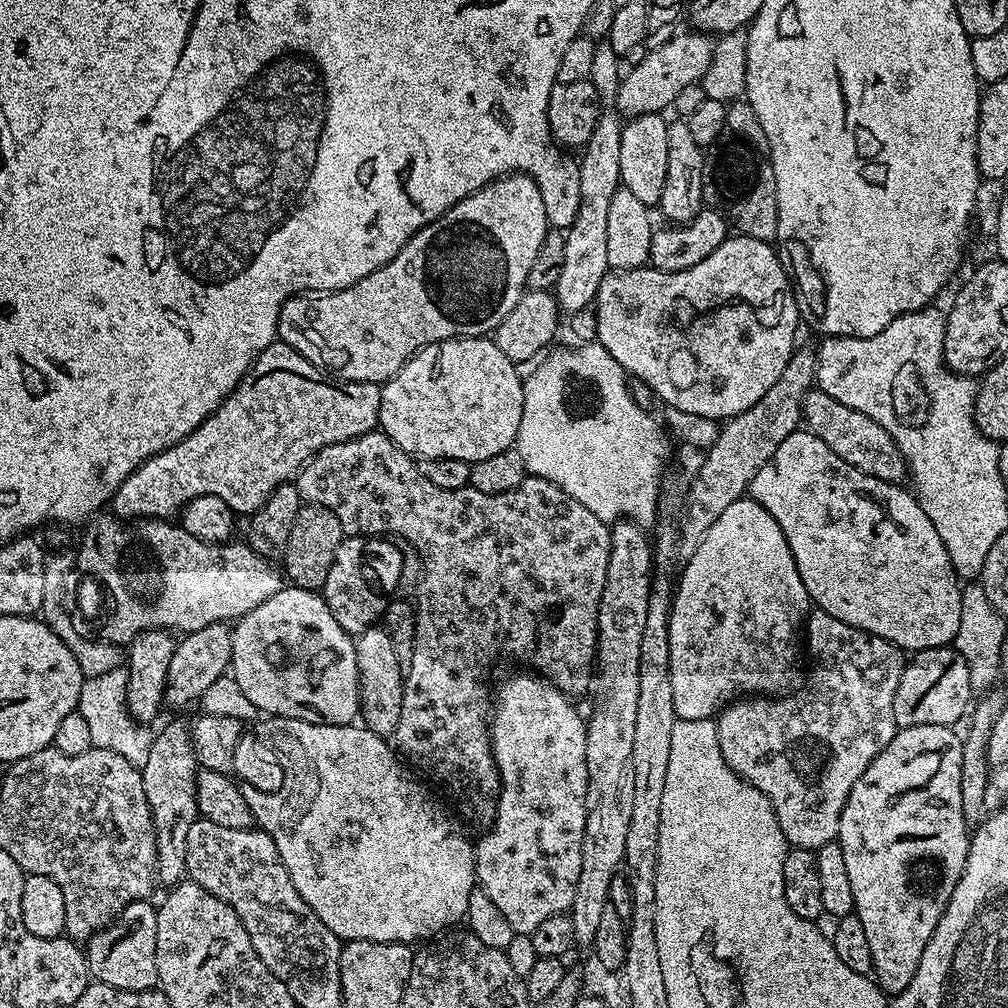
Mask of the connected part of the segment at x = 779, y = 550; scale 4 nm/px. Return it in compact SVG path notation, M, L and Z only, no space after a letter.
M741 498L730 502L730 506L726 506L726 510L722 510L718 522L714 522L714 526L710 526L710 530L706 530L706 538L702 538L702 546L698 546L698 550L694 550L694 554L683 565L684 573L680 576L680 585L675 585L674 595L671 597L672 613L668 619L668 629L670 630L670 687L674 690L674 710L677 717L681 720L706 720L715 717L717 713L728 707L737 698L743 697L745 694L755 694L760 698L783 698L799 689L802 684L802 668L800 672L800 656L802 660L802 644L796 641L796 635L801 635L802 625L805 623L806 617L810 611L810 601L808 591L802 582L802 574L798 574L798 566L794 562L794 554L790 550L790 546L786 542L786 534L782 534L782 526L778 526L778 522L774 522L774 518L767 512L757 500L751 498Z

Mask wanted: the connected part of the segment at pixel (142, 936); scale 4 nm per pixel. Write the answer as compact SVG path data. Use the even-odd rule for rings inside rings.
M151 899L135 900L114 923L96 933L86 944L89 973L99 983L118 990L151 992L160 983L156 965L158 946L157 905Z

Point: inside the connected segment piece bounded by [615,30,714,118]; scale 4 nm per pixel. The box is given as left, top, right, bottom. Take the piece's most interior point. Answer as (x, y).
(653, 85)

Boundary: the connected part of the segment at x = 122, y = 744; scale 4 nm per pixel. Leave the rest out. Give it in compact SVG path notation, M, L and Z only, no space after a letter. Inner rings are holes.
M121 666L110 670L107 674L87 677L79 695L77 711L89 724L90 738L93 747L114 750L138 769L143 769L147 763L152 745L153 731L138 723L129 714L126 702L126 688L129 684L127 667Z

